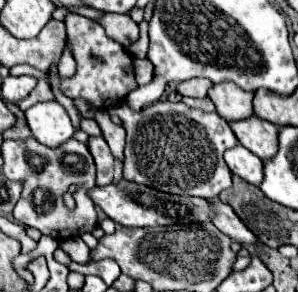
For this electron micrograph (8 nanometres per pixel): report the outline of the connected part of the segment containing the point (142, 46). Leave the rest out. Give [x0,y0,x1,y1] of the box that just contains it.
[129,22,148,59]

